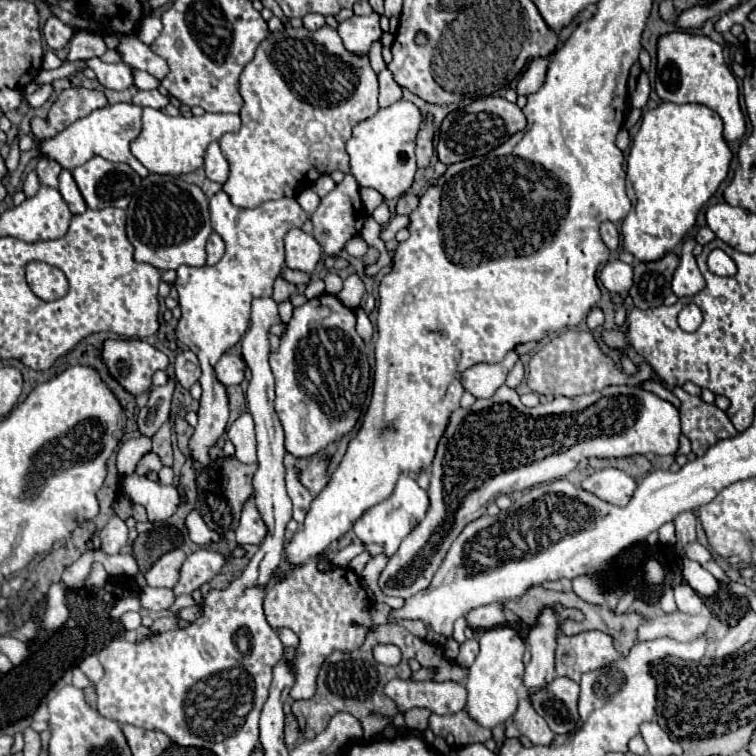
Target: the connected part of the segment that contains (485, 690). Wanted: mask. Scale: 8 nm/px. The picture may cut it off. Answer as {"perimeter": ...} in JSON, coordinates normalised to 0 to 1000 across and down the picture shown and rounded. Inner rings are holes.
{"perimeter":[[[653,829],[653,832],[638,835],[635,864],[624,877],[614,906],[619,914],[616,943],[635,962],[653,964],[656,959],[672,954],[683,943],[685,917],[690,911],[690,893],[693,893],[690,864],[693,864],[693,848],[685,843],[680,832]]]}

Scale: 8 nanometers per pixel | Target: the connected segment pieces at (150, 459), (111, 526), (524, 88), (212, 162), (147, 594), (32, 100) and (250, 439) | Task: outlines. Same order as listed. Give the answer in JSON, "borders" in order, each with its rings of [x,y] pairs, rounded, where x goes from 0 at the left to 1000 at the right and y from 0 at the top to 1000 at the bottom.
{"borders":[[[[196,599],[196,602],[190,602],[190,604],[188,604],[188,610],[183,612],[180,626],[183,626],[183,628],[190,628],[193,623],[212,623],[212,620],[214,620],[214,612],[212,612],[209,602]]],[[[148,684],[143,689],[143,694],[132,702],[132,716],[135,716],[135,729],[138,731],[156,731],[159,724],[167,718],[169,713],[169,697],[159,684]]],[[[706,78],[698,91],[690,97],[685,112],[683,112],[683,123],[685,126],[701,126],[709,123],[722,102],[722,91],[725,91],[725,78]]],[[[280,187],[275,192],[272,210],[270,210],[270,224],[272,224],[272,234],[286,239],[286,242],[296,242],[302,237],[302,213],[291,202],[288,187]]],[[[193,776],[185,787],[185,795],[188,795],[188,803],[190,806],[201,806],[201,808],[220,808],[228,803],[233,787],[228,779],[201,779],[201,776]]],[[[56,112],[48,123],[42,123],[42,126],[37,126],[37,128],[34,128],[37,142],[42,142],[42,144],[53,142],[53,139],[66,128],[66,123],[69,123],[69,115],[66,115],[66,112]]],[[[325,544],[320,546],[302,567],[302,581],[312,591],[312,604],[320,612],[336,612],[339,610],[339,573],[336,573],[336,554]]]]}

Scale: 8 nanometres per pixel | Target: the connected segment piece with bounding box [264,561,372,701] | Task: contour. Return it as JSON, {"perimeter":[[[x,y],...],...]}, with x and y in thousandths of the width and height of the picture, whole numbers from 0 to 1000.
{"perimeter":[[[407,742],[386,753],[373,769],[360,771],[349,787],[349,811],[357,829],[381,829],[394,840],[392,856],[392,903],[384,911],[389,927],[413,925],[418,917],[418,893],[429,872],[439,861],[471,861],[484,843],[484,829],[492,824],[489,811],[484,808],[487,787],[471,766],[471,782],[463,774],[460,763],[466,758],[452,750],[439,750],[426,758],[418,753],[415,742]]]}

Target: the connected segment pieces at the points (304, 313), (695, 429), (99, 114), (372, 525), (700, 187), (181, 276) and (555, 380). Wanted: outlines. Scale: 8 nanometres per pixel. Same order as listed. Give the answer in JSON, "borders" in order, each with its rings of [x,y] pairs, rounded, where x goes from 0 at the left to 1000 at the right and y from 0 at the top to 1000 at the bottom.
{"borders":[[[[437,388],[392,406],[373,440],[370,462],[357,470],[357,485],[365,499],[362,544],[378,573],[378,597],[410,604],[466,570],[489,507],[484,456],[471,440],[468,409]]],[[[892,512],[889,520],[902,530],[902,573],[913,578],[915,597],[923,604],[934,599],[934,589],[942,591],[952,581],[963,581],[976,573],[963,549],[952,544],[947,536],[937,536],[926,525],[910,522],[902,512]]],[[[177,136],[140,139],[135,144],[127,144],[116,155],[103,157],[101,163],[95,163],[90,171],[77,176],[74,181],[61,184],[53,192],[53,200],[93,226],[103,218],[111,218],[119,208],[132,205],[143,213],[169,216],[185,234],[196,234],[198,226],[172,202],[172,189],[180,184],[180,179],[185,179],[185,168],[188,168],[188,142],[183,142]]],[[[532,626],[529,634],[526,634],[526,642],[521,647],[521,652],[511,663],[505,663],[505,665],[495,668],[492,673],[487,673],[468,692],[468,705],[471,705],[471,710],[481,721],[487,721],[487,718],[503,718],[508,724],[508,734],[519,737],[526,729],[532,713],[545,705],[545,700],[550,697],[550,692],[556,692],[556,687],[561,687],[566,671],[569,671],[566,649],[558,647],[558,644],[553,644],[553,639],[542,628]]],[[[876,136],[849,152],[828,216],[828,254],[836,275],[823,295],[823,329],[844,345],[870,345],[921,298],[926,276],[966,224],[968,202],[955,184],[955,157],[937,142]]],[[[288,253],[278,263],[278,290],[280,303],[299,321],[296,340],[283,353],[235,353],[235,366],[230,374],[241,409],[233,446],[262,470],[267,483],[267,528],[262,541],[262,562],[251,581],[251,602],[257,610],[262,610],[257,612],[259,623],[278,612],[275,594],[299,570],[302,560],[299,512],[286,501],[283,480],[325,440],[333,396],[360,390],[360,377],[376,351],[376,311],[386,300],[399,300],[407,290],[407,282],[394,271],[389,261],[352,266],[339,276],[317,276],[304,269],[296,253]]],[[[751,435],[725,451],[714,464],[709,464],[698,483],[698,512],[701,517],[722,525],[762,525],[783,517],[796,517],[804,509],[839,509],[849,512],[854,504],[870,504],[865,488],[857,480],[844,483],[844,493],[828,496],[815,480],[791,459],[786,443],[780,438],[762,438]]]]}

